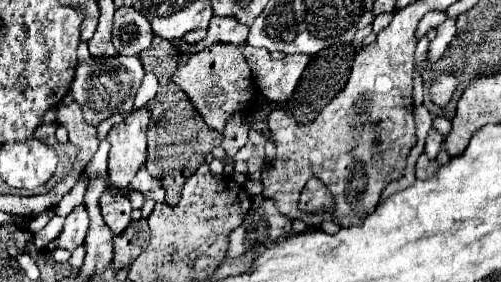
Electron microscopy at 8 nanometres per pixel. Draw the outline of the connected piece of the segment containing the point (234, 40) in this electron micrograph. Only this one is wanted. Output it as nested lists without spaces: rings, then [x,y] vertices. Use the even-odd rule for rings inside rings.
[[[213,16],[211,18],[211,24],[207,28],[207,36],[205,40],[201,40],[199,44],[193,46],[193,50],[203,50],[211,44],[217,44],[217,42],[227,42],[227,44],[235,44],[235,46],[243,46],[245,40],[247,40],[247,26],[239,24],[237,20],[233,18],[221,18],[221,16]]]

